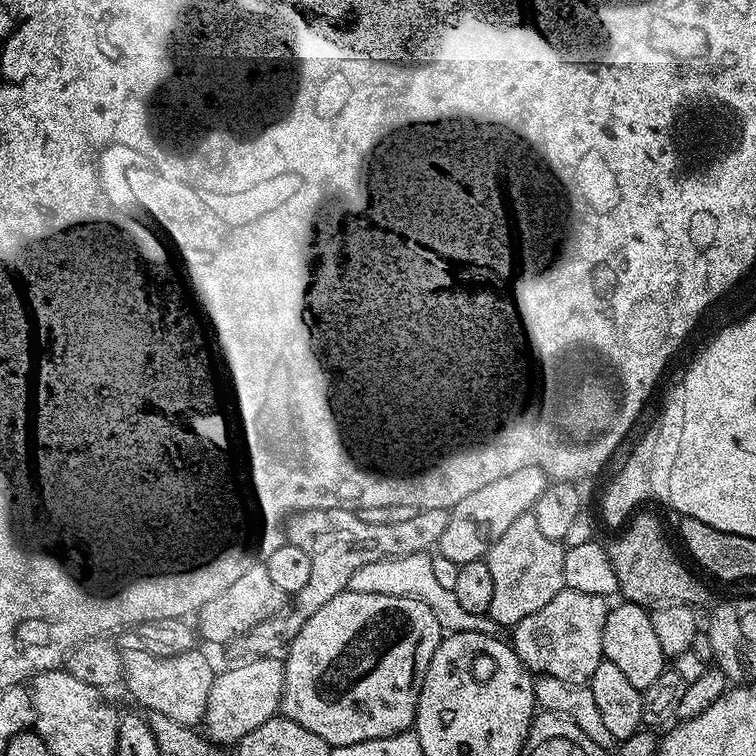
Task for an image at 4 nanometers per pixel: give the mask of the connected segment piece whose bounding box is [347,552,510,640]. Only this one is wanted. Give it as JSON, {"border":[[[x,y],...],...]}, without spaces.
{"border":[[[423,552],[409,556],[391,556],[385,560],[370,562],[370,566],[362,566],[362,570],[354,570],[347,591],[358,594],[390,594],[391,596],[414,598],[430,606],[430,610],[434,610],[434,618],[438,618],[440,627],[445,633],[477,632],[499,640],[508,640],[510,636],[509,629],[505,625],[494,622],[486,614],[482,616],[470,614],[470,610],[465,610],[450,590],[438,586],[438,581],[434,578],[432,556]]]}

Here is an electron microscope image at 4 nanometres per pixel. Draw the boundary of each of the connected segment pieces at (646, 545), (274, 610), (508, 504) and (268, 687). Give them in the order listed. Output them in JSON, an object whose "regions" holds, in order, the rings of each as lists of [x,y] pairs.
{"regions":[[[[648,510],[633,515],[619,533],[621,536],[617,540],[607,541],[606,544],[608,557],[614,566],[614,574],[618,574],[619,595],[629,604],[645,606],[656,606],[661,602],[689,606],[701,606],[700,604],[706,603],[707,586],[695,576],[697,573],[687,563],[684,565],[680,561],[681,553],[672,549],[659,518],[646,511]]],[[[257,562],[245,567],[244,573],[233,584],[226,586],[226,590],[218,594],[218,598],[210,598],[210,602],[206,602],[206,606],[200,608],[194,620],[194,627],[201,641],[209,640],[212,644],[224,644],[232,639],[235,641],[254,626],[258,626],[258,622],[269,620],[285,611],[284,600],[285,592],[274,586],[263,563]]],[[[526,466],[522,470],[514,470],[514,474],[506,474],[506,478],[488,482],[482,490],[474,490],[470,498],[462,498],[462,502],[449,511],[446,531],[438,545],[439,555],[458,565],[484,560],[488,547],[498,542],[513,522],[518,522],[518,518],[529,515],[535,509],[549,483],[549,477],[542,469]]],[[[271,655],[248,658],[243,662],[245,664],[240,664],[237,668],[226,669],[221,676],[219,673],[210,686],[210,698],[206,702],[202,728],[214,744],[235,746],[242,738],[246,738],[246,734],[250,734],[250,730],[258,730],[262,722],[280,712],[280,699],[284,689],[283,659]]]]}

